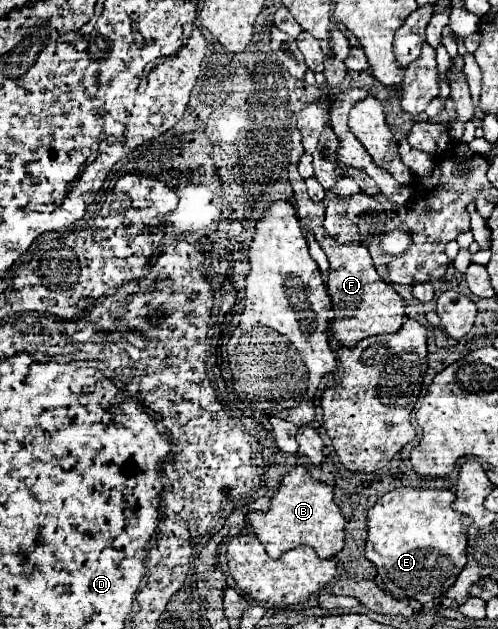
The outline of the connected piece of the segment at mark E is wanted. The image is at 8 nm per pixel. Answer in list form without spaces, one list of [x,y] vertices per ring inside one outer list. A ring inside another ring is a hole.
[[[398,487],[382,495],[374,507],[368,509],[368,537],[366,557],[376,565],[376,571],[392,597],[412,599],[418,593],[444,595],[466,565],[466,529],[470,517],[452,511],[454,493],[448,489],[412,489]]]

